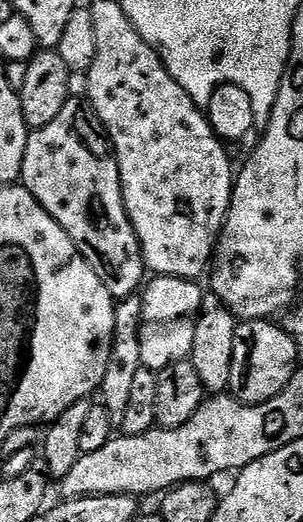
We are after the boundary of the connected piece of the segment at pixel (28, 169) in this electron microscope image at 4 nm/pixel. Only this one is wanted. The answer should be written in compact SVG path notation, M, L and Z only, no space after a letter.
M69 96L66 107L58 111L53 121L46 123L46 127L29 132L20 175L24 188L28 189L34 199L38 199L40 206L64 228L66 235L70 235L81 253L107 274L104 285L112 298L133 296L145 284L144 256L140 250L138 235L128 217L120 182L120 168L116 162L112 141L108 138L102 119L98 119L94 107L87 99Z

